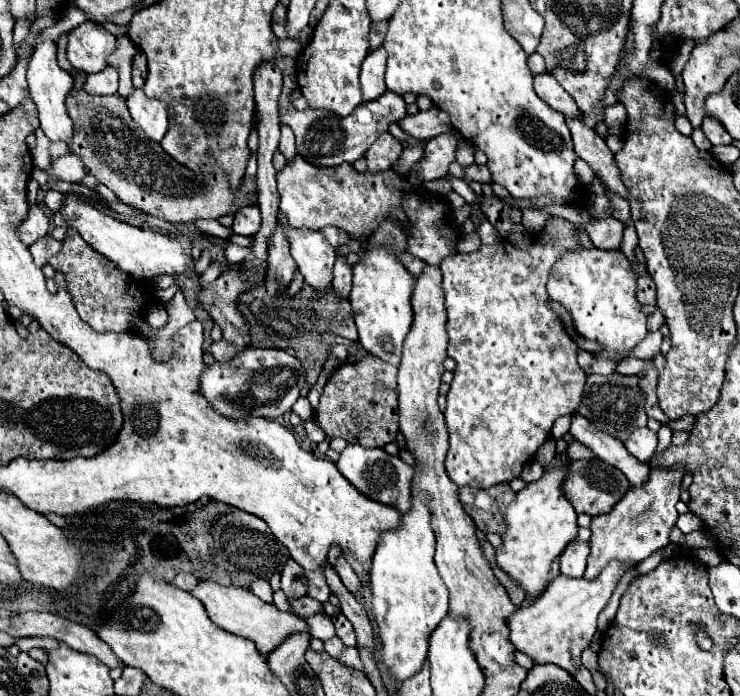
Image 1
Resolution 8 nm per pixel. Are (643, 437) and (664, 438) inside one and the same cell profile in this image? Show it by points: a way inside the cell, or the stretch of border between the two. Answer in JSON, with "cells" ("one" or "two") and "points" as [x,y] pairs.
{"cells":"two","points":[[647,463],[652,458],[652,456],[654,456],[654,453],[656,452],[656,449],[658,447],[657,432]]}

